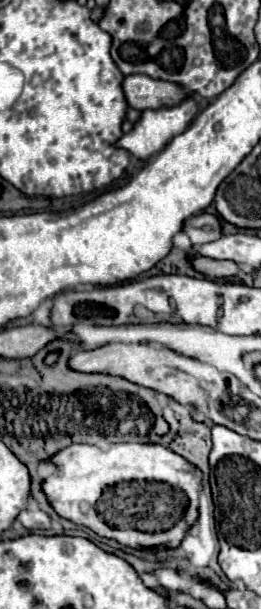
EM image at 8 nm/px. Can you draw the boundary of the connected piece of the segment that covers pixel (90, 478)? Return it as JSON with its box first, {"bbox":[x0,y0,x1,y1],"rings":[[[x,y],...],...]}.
{"bbox":[44,444,202,550],"rings":[[[72,444],[68,448],[64,448],[62,452],[58,452],[54,456],[54,462],[58,466],[56,474],[46,478],[44,480],[44,492],[50,500],[50,504],[54,506],[54,510],[62,516],[62,518],[68,518],[80,526],[86,526],[90,528],[92,532],[96,532],[98,536],[102,538],[110,538],[110,540],[116,540],[128,548],[134,548],[134,550],[152,550],[152,548],[178,548],[180,542],[184,540],[186,532],[190,530],[190,526],[198,520],[198,506],[200,506],[200,482],[202,482],[202,472],[190,464],[186,458],[182,458],[180,454],[160,446],[160,444],[112,444],[106,452],[98,450],[96,446],[90,446],[90,444]]]}

